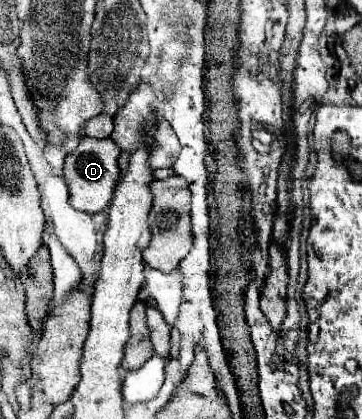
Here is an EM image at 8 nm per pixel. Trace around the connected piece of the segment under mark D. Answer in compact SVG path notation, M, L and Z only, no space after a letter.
M83 137L79 147L75 151L71 151L65 157L65 165L63 165L63 173L65 173L65 181L69 185L69 203L85 213L101 213L111 197L113 197L113 189L115 183L119 181L119 159L121 151L117 149L117 145L107 137L107 139L93 139L93 137Z

